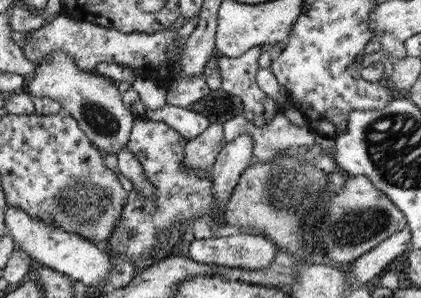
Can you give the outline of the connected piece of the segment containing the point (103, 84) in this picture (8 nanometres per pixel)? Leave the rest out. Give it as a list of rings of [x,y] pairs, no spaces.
[[[54,51],[47,61],[34,64],[33,74],[27,76],[25,83],[31,97],[44,96],[55,100],[62,112],[77,122],[80,130],[100,151],[115,154],[127,143],[136,117],[122,104],[117,84],[94,71],[79,69],[68,53]]]

